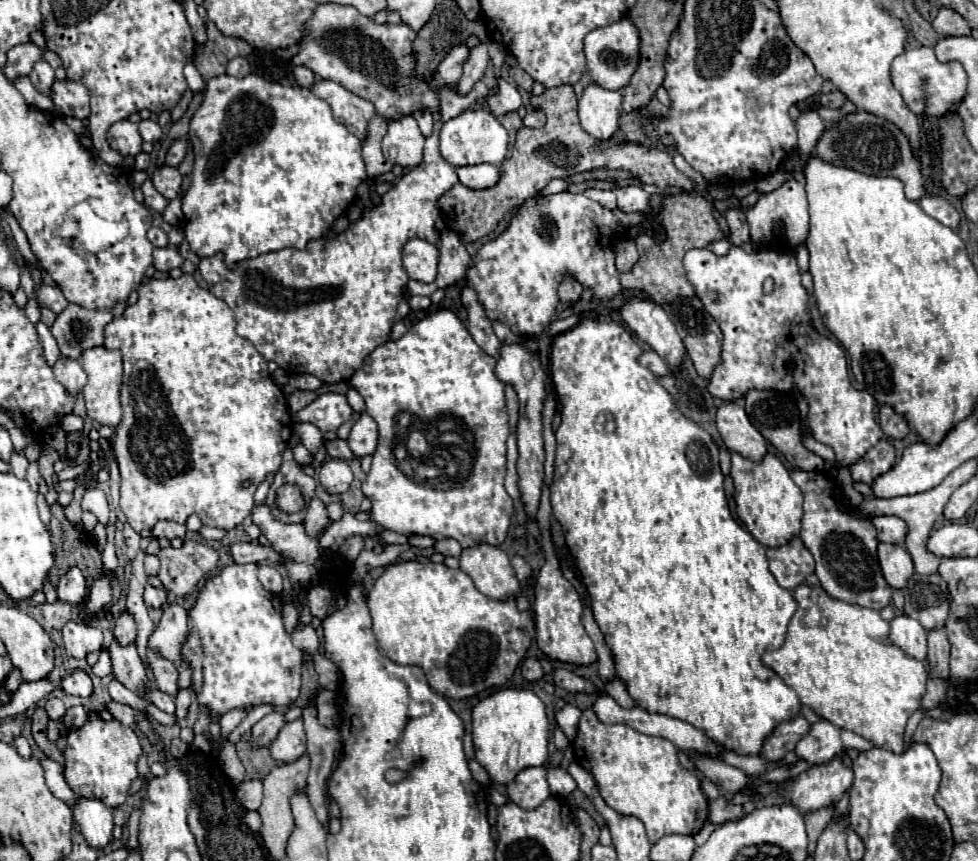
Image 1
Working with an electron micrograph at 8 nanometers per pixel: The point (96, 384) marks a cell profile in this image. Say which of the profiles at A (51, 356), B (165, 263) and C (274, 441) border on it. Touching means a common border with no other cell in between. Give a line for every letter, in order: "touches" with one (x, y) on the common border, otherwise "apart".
A: apart
B: apart
C: touches (121, 380)

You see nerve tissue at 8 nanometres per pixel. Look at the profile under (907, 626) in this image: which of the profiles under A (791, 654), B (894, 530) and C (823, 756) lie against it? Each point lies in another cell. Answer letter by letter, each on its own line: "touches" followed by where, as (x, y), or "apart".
A: touches (899, 646)
B: apart
C: apart

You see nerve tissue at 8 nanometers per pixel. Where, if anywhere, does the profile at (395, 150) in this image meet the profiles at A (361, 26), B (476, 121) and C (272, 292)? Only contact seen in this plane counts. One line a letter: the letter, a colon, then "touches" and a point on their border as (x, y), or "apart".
A: touches (401, 118)
B: apart
C: touches (422, 154)

